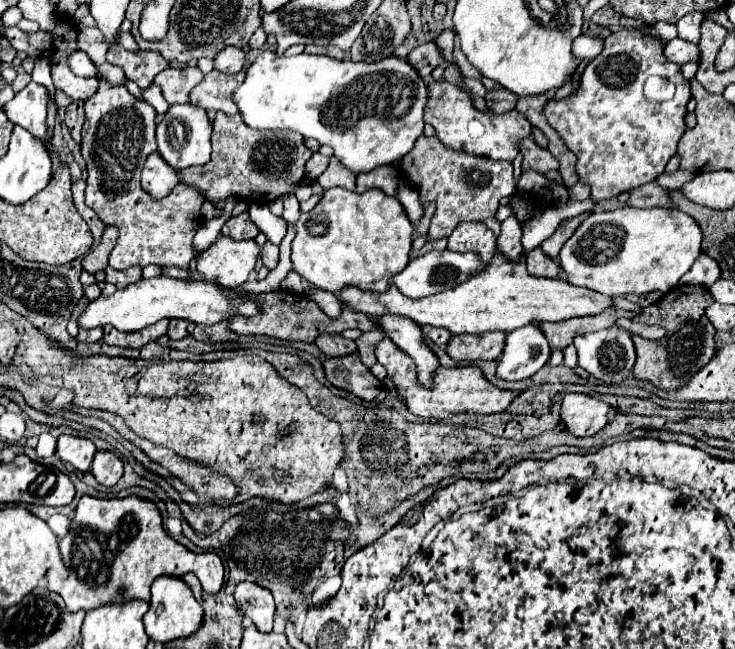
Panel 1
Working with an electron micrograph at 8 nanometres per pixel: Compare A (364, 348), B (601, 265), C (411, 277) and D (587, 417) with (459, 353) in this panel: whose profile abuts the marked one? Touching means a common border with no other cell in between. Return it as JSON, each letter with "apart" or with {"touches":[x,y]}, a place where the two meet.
{"A":"apart","B":"apart","C":"apart","D":"apart"}

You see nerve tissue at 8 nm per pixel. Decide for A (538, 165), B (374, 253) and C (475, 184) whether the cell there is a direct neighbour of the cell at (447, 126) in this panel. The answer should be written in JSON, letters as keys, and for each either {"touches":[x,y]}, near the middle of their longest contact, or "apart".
{"A":{"touches":[521,140]},"B":"apart","C":{"touches":[468,152]}}

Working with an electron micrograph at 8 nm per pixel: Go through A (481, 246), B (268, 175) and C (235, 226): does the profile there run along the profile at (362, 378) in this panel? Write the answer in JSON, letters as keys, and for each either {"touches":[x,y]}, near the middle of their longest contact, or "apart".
{"A":"apart","B":"apart","C":"apart"}

